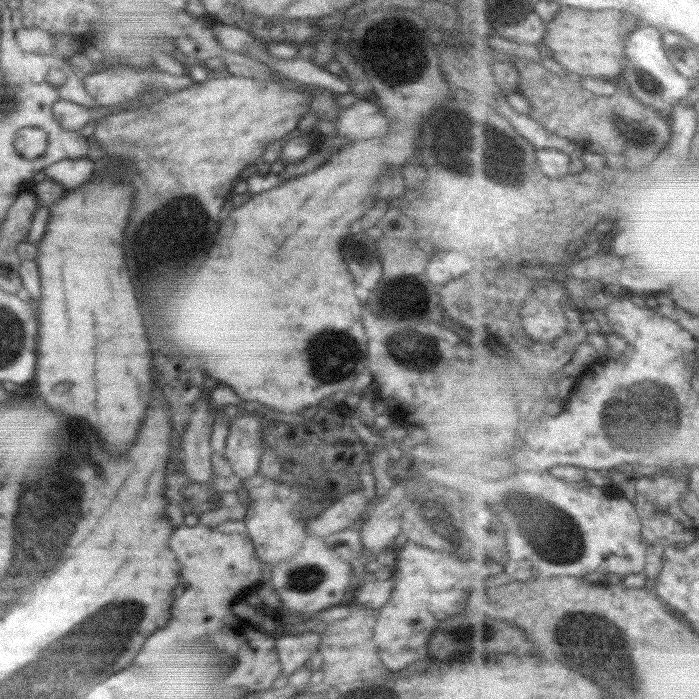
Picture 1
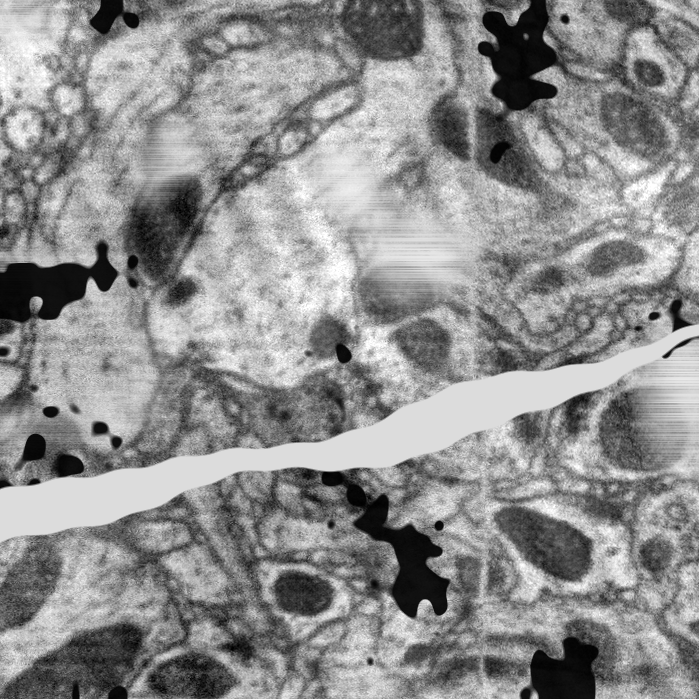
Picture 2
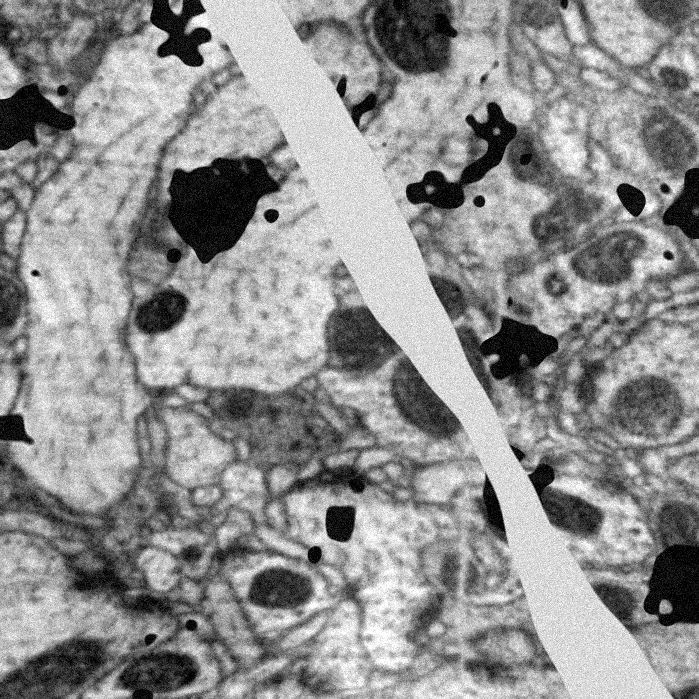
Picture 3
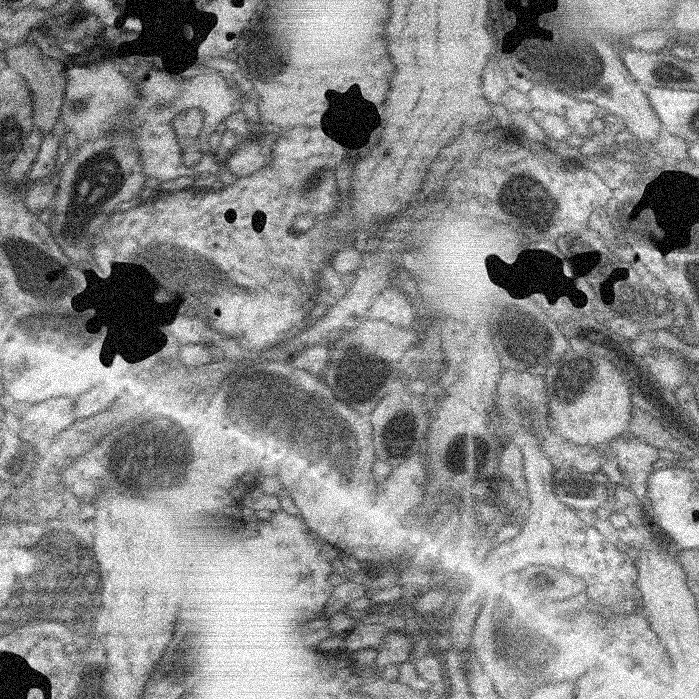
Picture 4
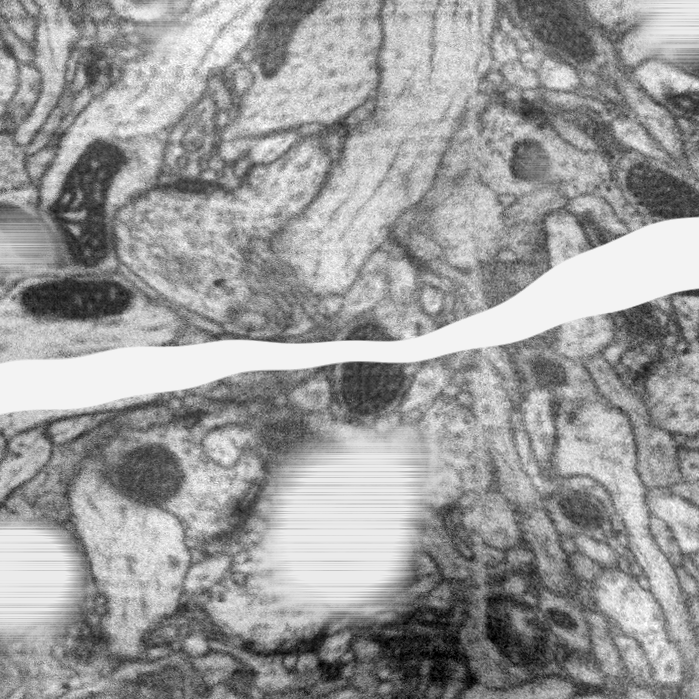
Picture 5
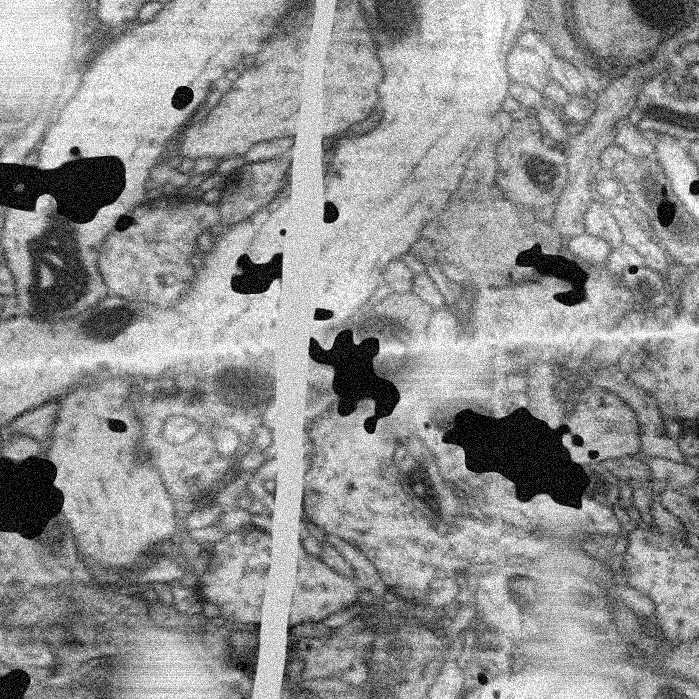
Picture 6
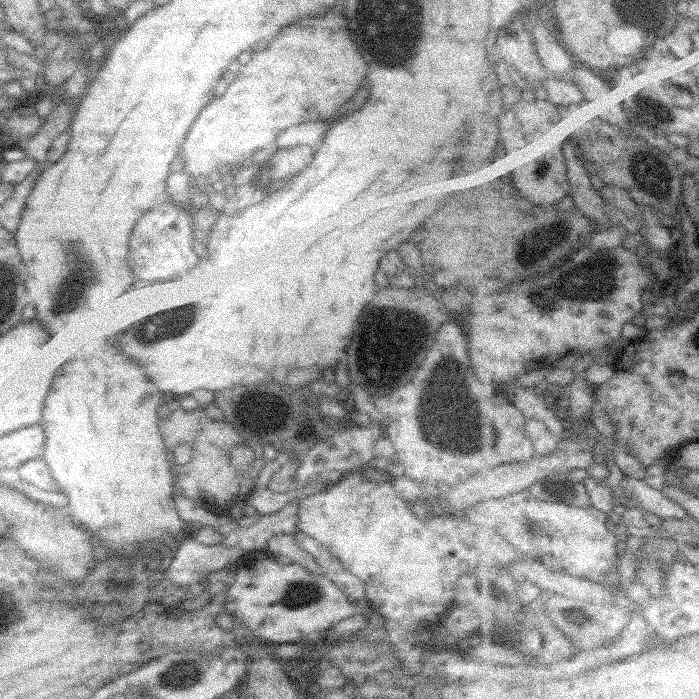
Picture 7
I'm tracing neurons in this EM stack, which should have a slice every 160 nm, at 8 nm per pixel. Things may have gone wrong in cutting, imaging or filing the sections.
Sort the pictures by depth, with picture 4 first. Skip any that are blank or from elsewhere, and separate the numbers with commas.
4, 5, 6, 7, 3, 2, 1

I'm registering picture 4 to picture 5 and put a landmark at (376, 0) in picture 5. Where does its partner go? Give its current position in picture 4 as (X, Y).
(372, 19)

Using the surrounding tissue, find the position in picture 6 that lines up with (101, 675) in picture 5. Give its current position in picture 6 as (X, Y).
(77, 662)

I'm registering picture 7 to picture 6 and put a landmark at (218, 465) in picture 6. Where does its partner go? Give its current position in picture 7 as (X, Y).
(232, 485)

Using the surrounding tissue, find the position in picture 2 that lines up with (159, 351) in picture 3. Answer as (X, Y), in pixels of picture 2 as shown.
(172, 332)

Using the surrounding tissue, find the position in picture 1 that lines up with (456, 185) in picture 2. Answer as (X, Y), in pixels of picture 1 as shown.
(461, 204)

